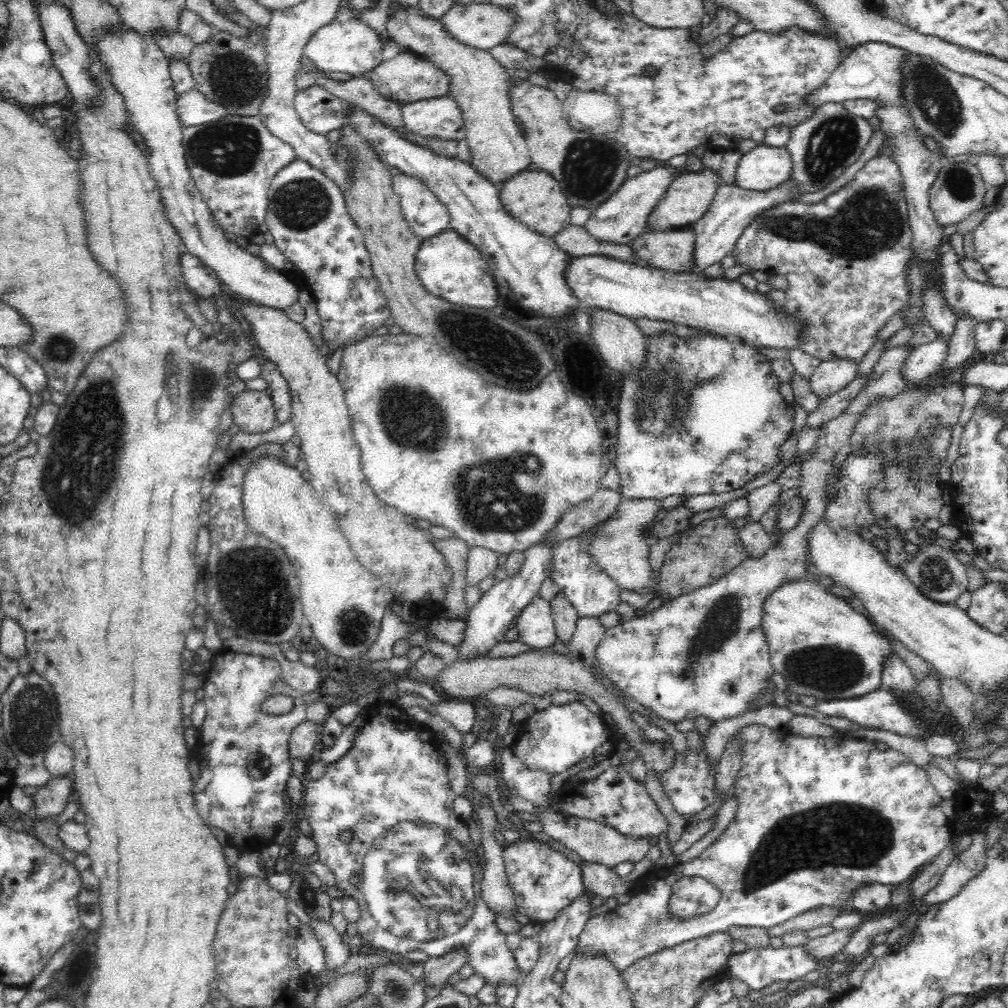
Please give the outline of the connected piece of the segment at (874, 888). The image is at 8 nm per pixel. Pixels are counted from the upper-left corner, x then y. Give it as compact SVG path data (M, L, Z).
M864 885L852 896L850 909L861 914L877 913L892 905L893 885Z

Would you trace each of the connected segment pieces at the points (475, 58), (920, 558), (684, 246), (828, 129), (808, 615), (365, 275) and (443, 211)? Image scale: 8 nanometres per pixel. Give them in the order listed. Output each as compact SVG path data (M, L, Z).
M389 4L385 29L392 45L430 61L451 79L450 95L462 111L465 139L471 150L471 165L499 186L506 178L530 164L530 149L510 110L511 73L489 53L456 40L441 19L430 18L414 6L394 9Z
M925 545L915 556L911 556L909 561L902 567L906 579L932 601L940 604L954 605L955 600L962 593L968 590L967 568L961 564L955 554L950 549L939 545Z
M647 229L630 242L630 249L644 266L658 268L673 273L692 270L694 252L693 229L658 231Z
M826 103L815 109L815 113L791 129L785 148L792 161L791 178L798 194L818 192L832 180L840 178L852 166L864 148L868 146L872 128L866 119L848 113L840 103Z
M809 580L800 581L790 581L782 584L770 592L770 596L764 598L764 604L762 604L762 633L764 633L764 639L766 639L766 644L769 650L769 659L771 662L771 667L774 673L780 674L787 684L789 691L794 692L794 694L800 694L801 696L810 696L818 699L819 702L834 702L840 701L841 699L850 699L860 696L865 696L868 692L880 689L880 676L882 676L882 664L886 660L886 656L890 656L892 648L888 643L888 640L882 635L881 628L877 628L868 621L864 615L858 613L850 601L846 598L839 597L827 590L822 583Z
M294 158L290 164L278 170L267 196L268 234L284 254L286 262L292 262L294 270L300 272L303 287L315 298L320 317L320 339L324 341L328 353L331 355L338 348L346 348L367 339L384 328L384 323L391 317L391 310L373 273L363 234L348 214L341 188L312 164Z
M403 172L393 176L393 189L410 230L419 238L430 238L450 228L448 209L419 178Z

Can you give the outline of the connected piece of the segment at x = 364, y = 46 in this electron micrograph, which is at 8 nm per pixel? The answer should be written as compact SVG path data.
M354 17L344 24L332 21L319 28L309 38L303 54L312 60L320 71L346 73L352 75L352 78L360 78L374 72L374 68L385 61L389 50L374 29L360 21L359 17Z

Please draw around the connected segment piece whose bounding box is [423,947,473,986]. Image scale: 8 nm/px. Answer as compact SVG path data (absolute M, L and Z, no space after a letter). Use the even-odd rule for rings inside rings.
M459 947L456 951L444 954L440 957L431 958L424 963L425 977L433 985L447 983L448 978L472 962L472 951L470 948Z

